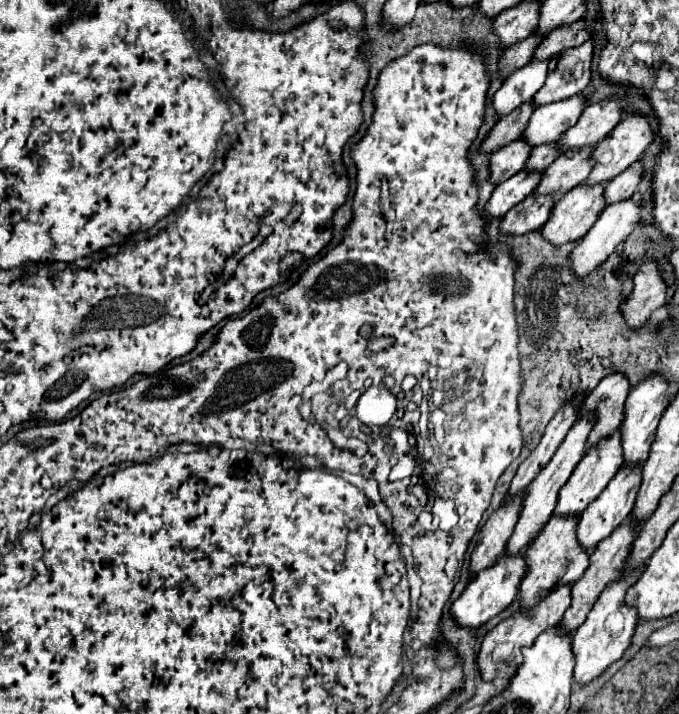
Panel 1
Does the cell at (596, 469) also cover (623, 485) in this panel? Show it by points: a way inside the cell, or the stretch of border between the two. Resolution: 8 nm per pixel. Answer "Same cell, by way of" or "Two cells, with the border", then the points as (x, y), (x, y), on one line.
Two cells, with the border (579, 517), (600, 496), (604, 488), (610, 483), (610, 480), (622, 470)

